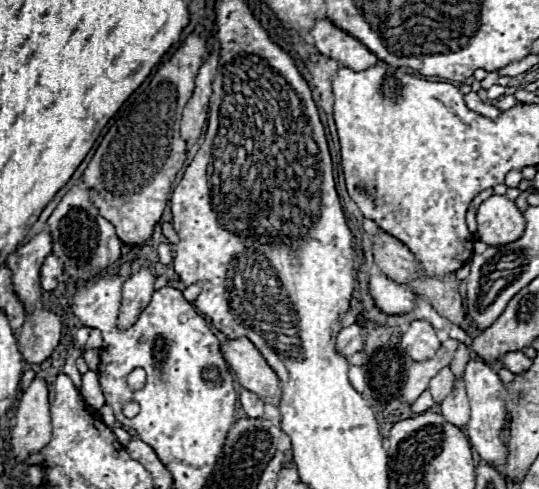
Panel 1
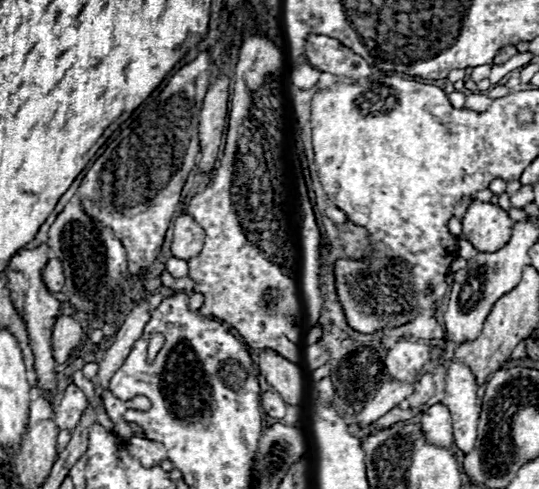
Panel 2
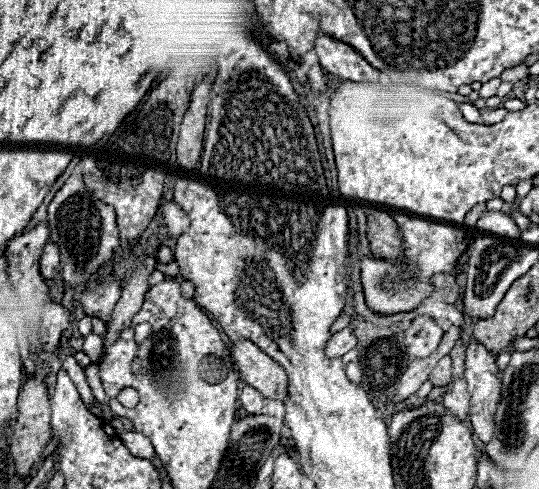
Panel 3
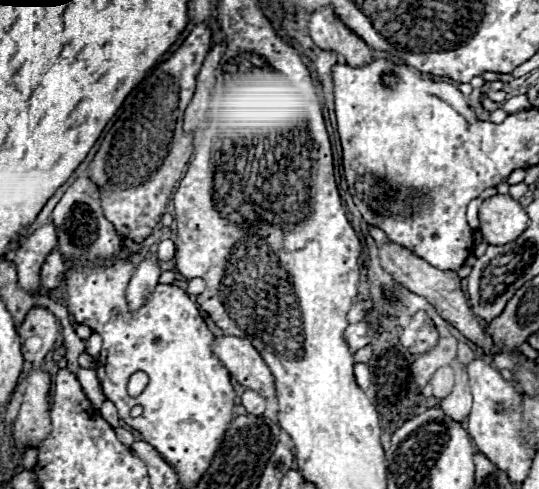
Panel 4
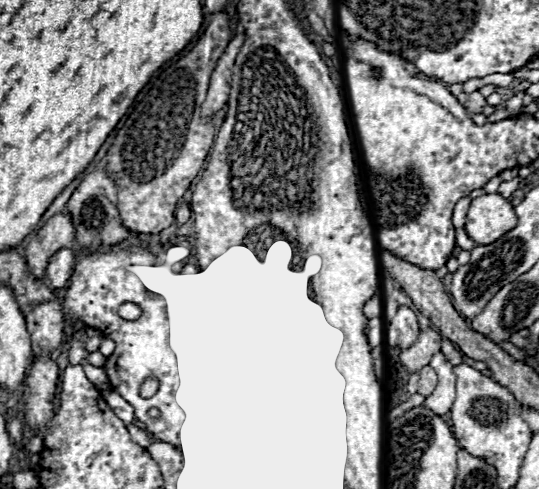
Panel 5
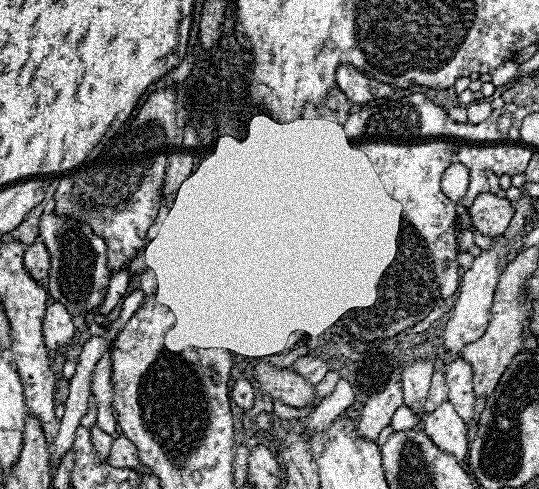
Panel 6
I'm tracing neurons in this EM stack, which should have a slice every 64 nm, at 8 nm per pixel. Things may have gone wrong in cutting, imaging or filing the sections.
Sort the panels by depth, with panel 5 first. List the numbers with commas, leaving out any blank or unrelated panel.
5, 4, 1, 3, 2, 6

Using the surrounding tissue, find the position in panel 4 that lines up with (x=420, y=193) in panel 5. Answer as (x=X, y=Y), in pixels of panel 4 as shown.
(x=436, y=192)

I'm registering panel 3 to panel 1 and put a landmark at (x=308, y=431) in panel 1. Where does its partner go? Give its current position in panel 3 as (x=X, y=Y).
(x=309, y=421)

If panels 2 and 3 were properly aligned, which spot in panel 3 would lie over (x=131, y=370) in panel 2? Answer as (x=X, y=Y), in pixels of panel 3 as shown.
(x=118, y=363)

